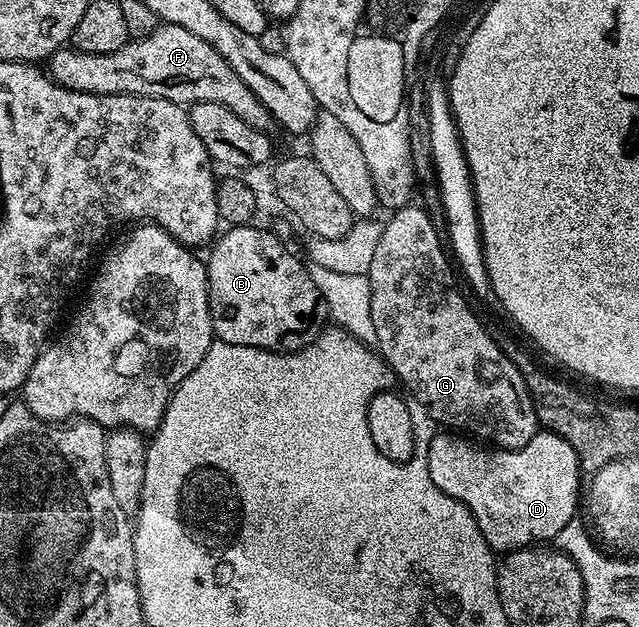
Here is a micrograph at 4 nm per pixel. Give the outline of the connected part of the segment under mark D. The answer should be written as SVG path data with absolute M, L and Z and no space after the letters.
M538 430L537 435L527 441L527 445L510 451L478 445L472 438L462 437L457 433L441 434L445 435L435 436L429 443L429 452L423 456L431 481L438 491L447 493L448 499L464 503L475 517L487 545L493 552L508 553L517 551L520 547L548 544L545 542L548 539L549 542L556 540L563 525L567 525L567 521L571 521L578 514L581 473L577 454L566 439L553 431Z

